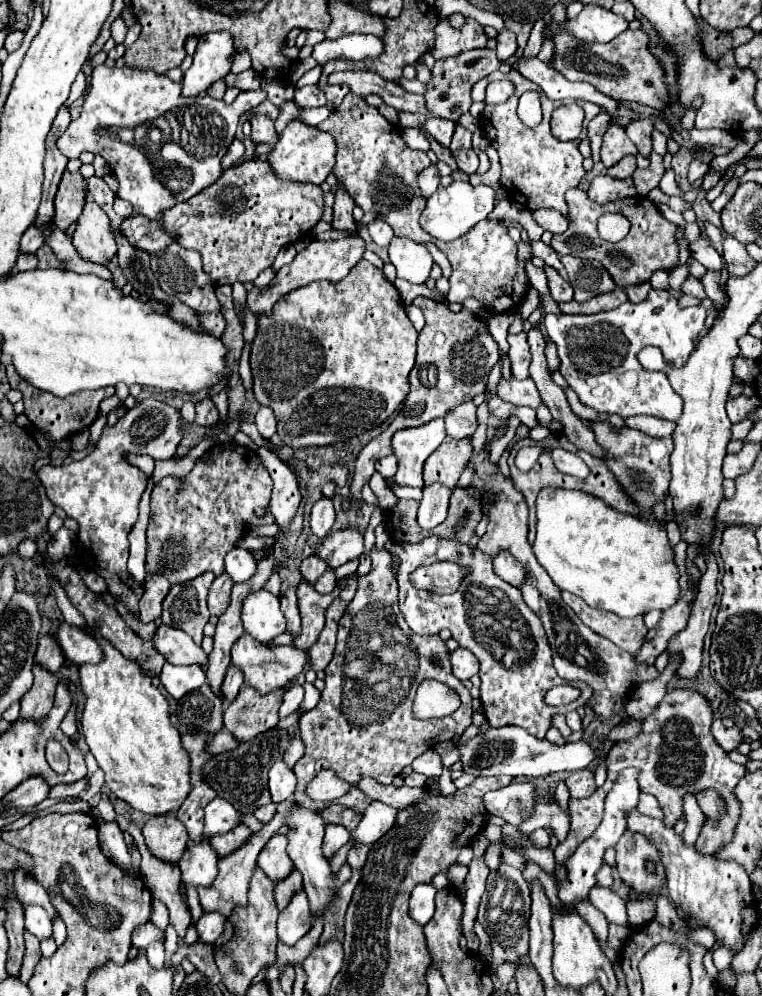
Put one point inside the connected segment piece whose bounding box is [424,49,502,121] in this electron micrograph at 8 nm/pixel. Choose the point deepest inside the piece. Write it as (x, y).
(448, 95)

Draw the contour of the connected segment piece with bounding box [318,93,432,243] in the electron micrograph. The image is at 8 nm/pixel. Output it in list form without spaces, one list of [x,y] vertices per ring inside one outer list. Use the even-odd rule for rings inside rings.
[[[352,93],[344,97],[342,105],[334,109],[332,115],[318,125],[318,129],[334,137],[338,153],[332,173],[340,179],[354,203],[364,209],[364,217],[360,219],[358,229],[360,225],[368,225],[368,221],[374,217],[380,217],[388,221],[388,225],[400,237],[408,237],[420,243],[432,241],[432,237],[428,237],[418,223],[426,199],[420,197],[420,191],[416,189],[416,177],[424,167],[430,165],[426,153],[410,151],[396,127],[388,123],[376,107],[368,105],[362,97],[354,97]],[[382,183],[384,191],[380,191]]]

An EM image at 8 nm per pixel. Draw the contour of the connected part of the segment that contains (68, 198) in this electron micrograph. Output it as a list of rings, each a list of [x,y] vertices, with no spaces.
[[[66,171],[58,193],[56,193],[56,213],[54,213],[54,223],[58,229],[68,229],[74,221],[78,221],[82,209],[84,209],[84,199],[86,199],[86,179],[80,173],[70,173]]]

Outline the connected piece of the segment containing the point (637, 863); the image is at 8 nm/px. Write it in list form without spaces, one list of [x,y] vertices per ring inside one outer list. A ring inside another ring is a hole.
[[[626,829],[616,843],[616,869],[624,883],[632,883],[630,889],[636,895],[648,897],[658,891],[666,881],[666,867],[660,859],[660,851],[642,833]],[[646,861],[654,861],[654,871],[646,869]]]

